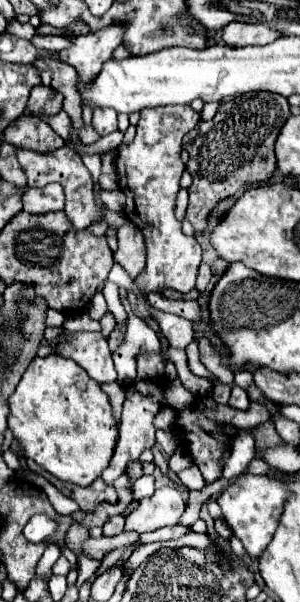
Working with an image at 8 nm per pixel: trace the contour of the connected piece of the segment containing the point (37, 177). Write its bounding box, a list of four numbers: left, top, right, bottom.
[18,146,104,230]

